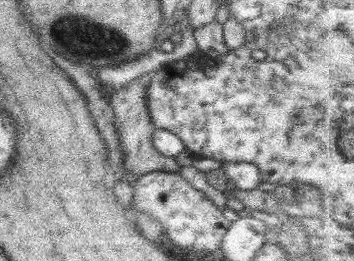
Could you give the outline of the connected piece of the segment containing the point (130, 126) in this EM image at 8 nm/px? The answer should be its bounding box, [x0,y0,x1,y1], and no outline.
[107,75,180,177]

